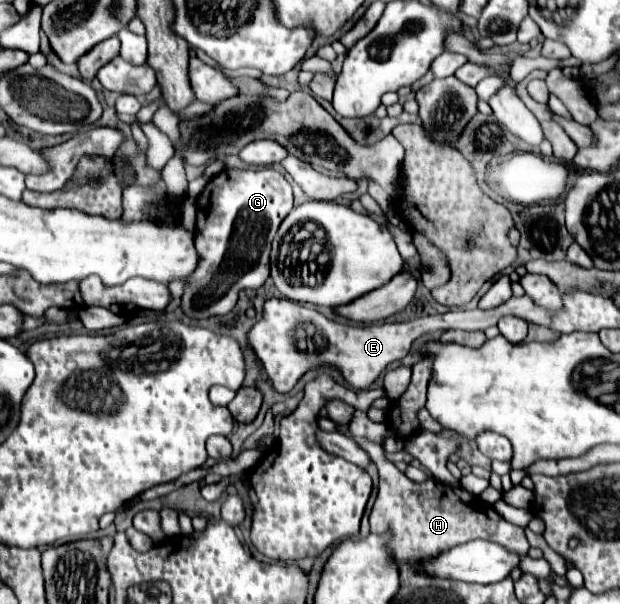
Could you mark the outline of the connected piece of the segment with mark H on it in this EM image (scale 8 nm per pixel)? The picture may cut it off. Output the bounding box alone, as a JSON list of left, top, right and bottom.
[355,436,529,572]

